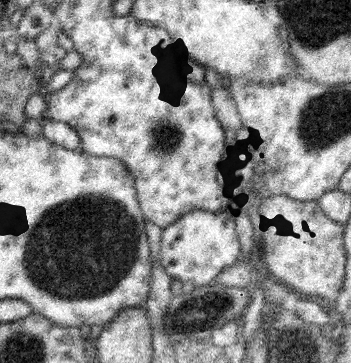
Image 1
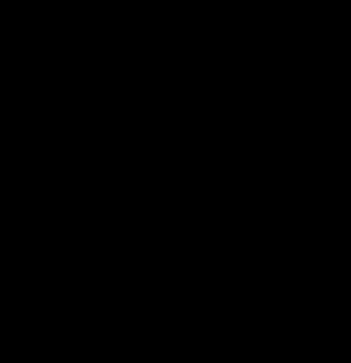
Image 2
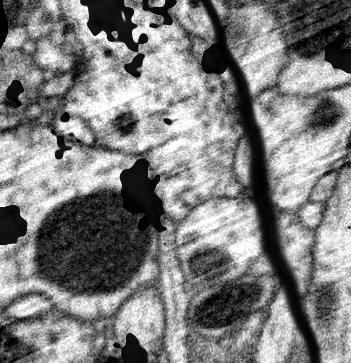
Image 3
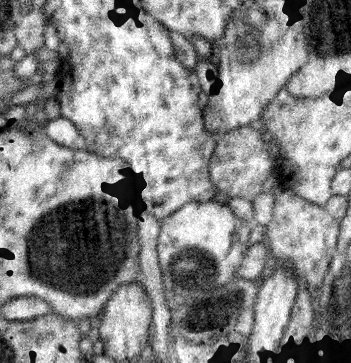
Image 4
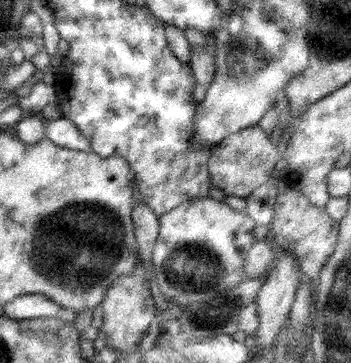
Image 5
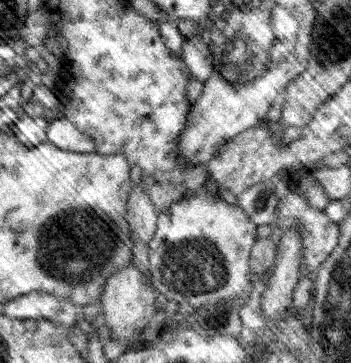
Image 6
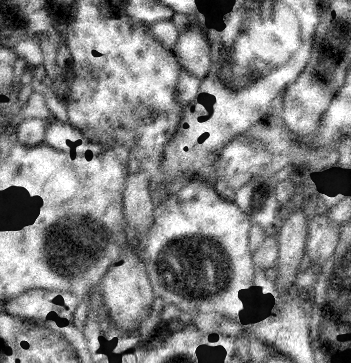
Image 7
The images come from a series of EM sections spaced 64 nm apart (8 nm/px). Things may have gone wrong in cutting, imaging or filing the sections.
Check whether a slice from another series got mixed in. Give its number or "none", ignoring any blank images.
none

